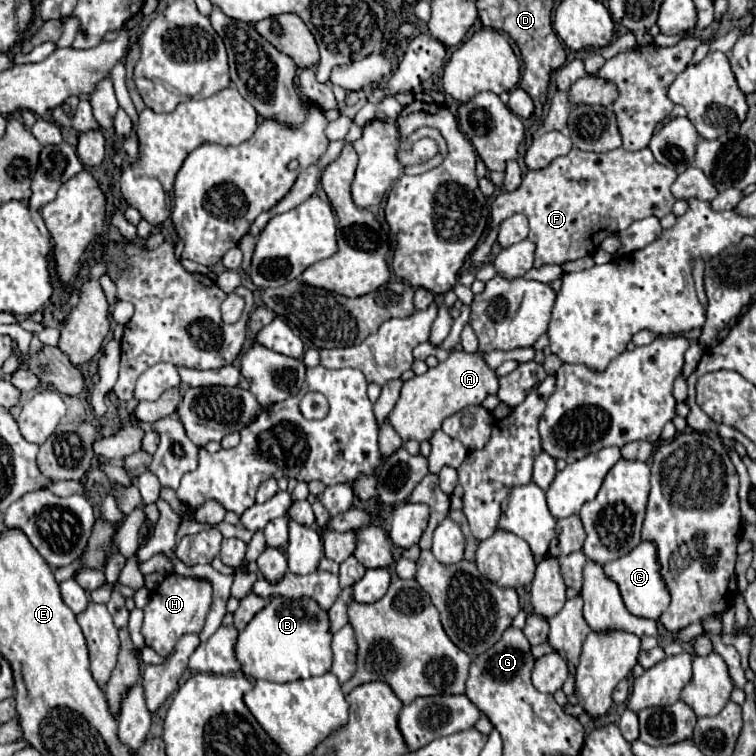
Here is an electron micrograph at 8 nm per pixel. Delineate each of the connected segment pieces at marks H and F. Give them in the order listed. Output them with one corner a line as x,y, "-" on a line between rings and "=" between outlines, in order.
175,571
165,575
165,579
153,589
151,599
145,607
145,617
143,617
143,627
141,627
145,645
157,651
161,657
167,657
173,651
175,643
185,633
199,633
203,629
211,601
213,601
213,589
207,579
183,577
=
573,147
567,155
557,157
547,169
527,171
519,189
501,193
491,207
491,227
497,227
497,215
527,215
531,239
537,245
535,267
547,263
563,265
595,253
607,235
627,229
637,219
649,215
663,219
669,215
675,203
671,195
675,177
677,173
673,169
655,161
651,149
625,151
619,147
609,153
587,153

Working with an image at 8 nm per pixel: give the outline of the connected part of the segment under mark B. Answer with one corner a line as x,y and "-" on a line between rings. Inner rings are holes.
271,597
265,609
261,609
261,613
257,613
239,633
235,653
245,675
273,683
287,683
325,675
331,669
331,639
329,615
313,599

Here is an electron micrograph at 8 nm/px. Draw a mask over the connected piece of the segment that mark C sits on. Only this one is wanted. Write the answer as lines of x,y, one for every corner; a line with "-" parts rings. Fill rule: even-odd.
641,541
635,549
631,549
623,557
605,563
603,569
605,569
607,577
617,581
621,597
625,601
625,607
633,615
645,617
645,619
659,619
661,613
669,607
671,595
667,591
663,575
661,575
661,565
659,565
659,559
657,559
657,547
655,547
653,541

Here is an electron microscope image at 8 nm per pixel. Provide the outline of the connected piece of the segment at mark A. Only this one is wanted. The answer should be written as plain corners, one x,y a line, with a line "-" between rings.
453,349
443,363
403,383
401,397
389,413
389,421
403,441
415,439
421,443
429,439
437,429
441,429
443,419
461,411
463,407
481,405
487,395
497,395
497,389
499,379
495,375
495,369
485,363
483,353
467,353
463,349

